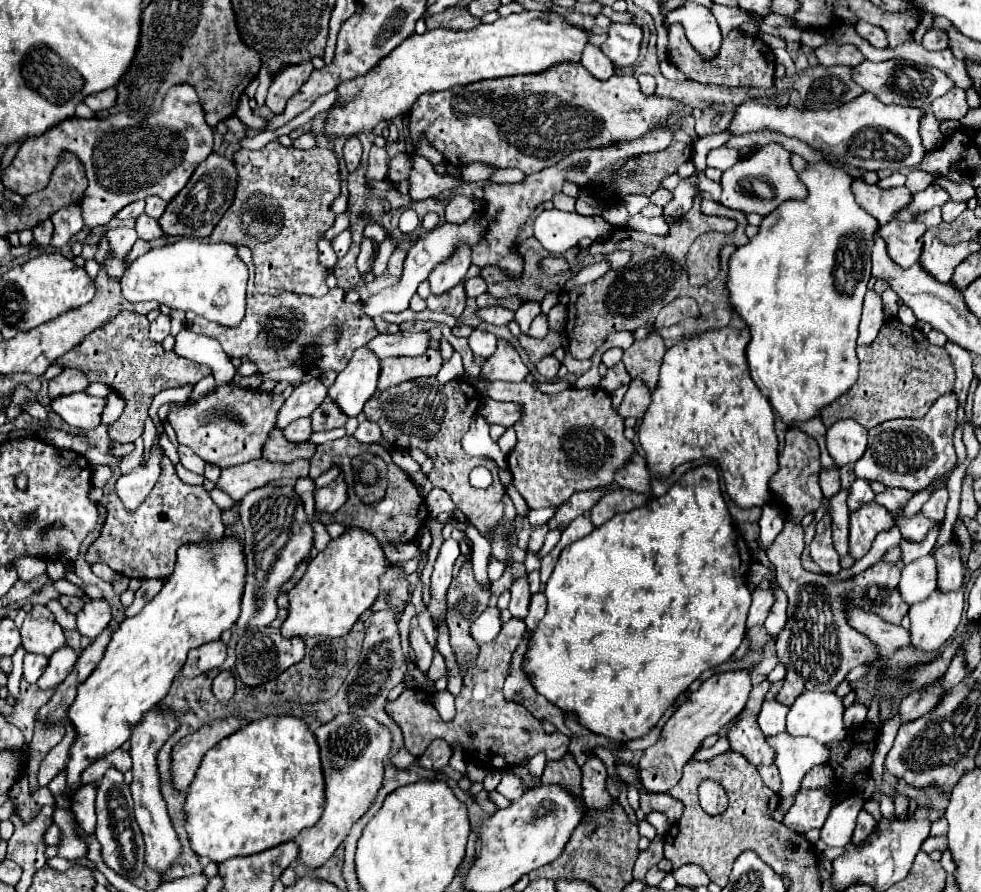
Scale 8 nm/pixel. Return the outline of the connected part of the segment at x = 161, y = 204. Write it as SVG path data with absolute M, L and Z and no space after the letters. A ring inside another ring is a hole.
M152 195L152 197L148 197L148 199L146 199L146 215L148 215L148 217L158 219L158 217L164 213L166 205L168 205L168 203L166 203L164 199L160 199L160 197Z

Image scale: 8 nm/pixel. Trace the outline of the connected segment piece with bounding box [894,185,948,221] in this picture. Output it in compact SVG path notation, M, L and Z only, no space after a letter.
M930 185L924 191L914 193L912 201L902 211L898 211L894 215L894 219L898 219L898 221L914 221L916 215L920 215L920 213L924 213L924 211L936 207L936 205L944 205L946 199L948 199L948 195L946 195L946 191L942 187Z

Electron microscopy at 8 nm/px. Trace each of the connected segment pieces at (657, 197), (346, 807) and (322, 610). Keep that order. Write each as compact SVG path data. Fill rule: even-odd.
M660 187L656 193L652 193L652 195L650 195L650 201L652 201L654 205L662 205L662 207L664 207L664 205L668 205L668 203L672 201L672 197L674 197L674 195L672 195L672 191L668 191L668 189Z
M336 715L332 721L320 725L314 735L320 743L320 757L324 765L326 779L326 805L320 821L298 833L296 843L300 847L300 861L308 867L320 867L344 837L350 833L352 825L366 815L372 807L382 781L384 781L384 759L392 749L392 735L386 725L372 721L372 717L356 715Z
M348 527L344 535L332 539L324 551L310 559L304 577L290 589L288 619L282 623L284 637L312 635L346 635L364 611L372 607L380 593L380 577L386 573L386 555L372 533Z

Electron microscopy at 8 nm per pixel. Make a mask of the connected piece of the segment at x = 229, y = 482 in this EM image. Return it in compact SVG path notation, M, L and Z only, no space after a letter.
M254 459L236 467L228 467L222 471L222 477L218 479L218 487L224 489L232 499L242 499L248 491L258 489L270 481L282 479L282 477L308 477L310 461L298 459L292 463L274 463L268 459Z

